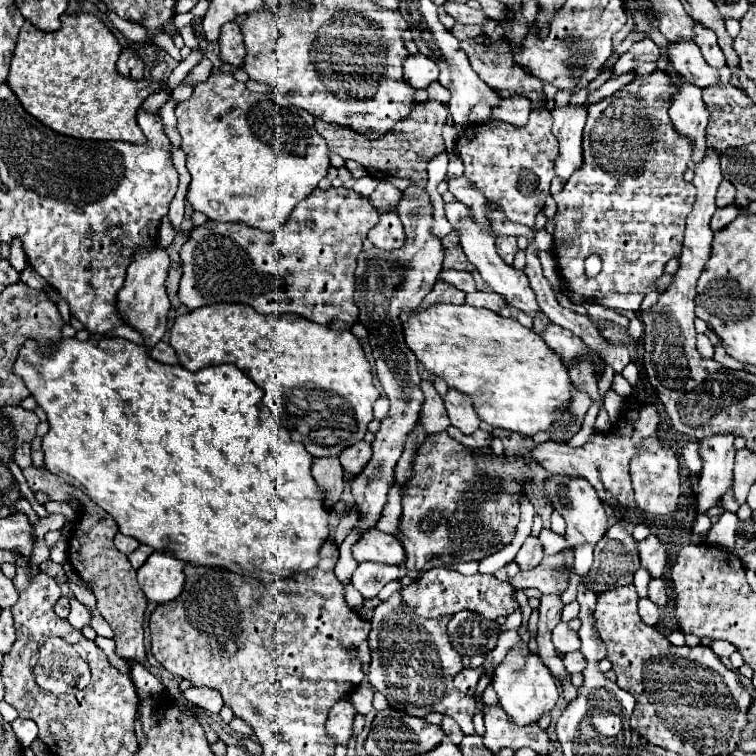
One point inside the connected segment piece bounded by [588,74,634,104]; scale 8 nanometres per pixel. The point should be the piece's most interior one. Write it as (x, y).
(610, 86)

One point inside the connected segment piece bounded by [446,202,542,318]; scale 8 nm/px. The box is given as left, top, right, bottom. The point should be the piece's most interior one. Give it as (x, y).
(513, 284)

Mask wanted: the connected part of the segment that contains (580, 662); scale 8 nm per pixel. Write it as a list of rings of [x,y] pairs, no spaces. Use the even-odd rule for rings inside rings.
[[[570,652],[570,654],[564,656],[564,666],[566,666],[568,674],[584,672],[584,668],[586,668],[586,658],[582,656],[582,652]]]

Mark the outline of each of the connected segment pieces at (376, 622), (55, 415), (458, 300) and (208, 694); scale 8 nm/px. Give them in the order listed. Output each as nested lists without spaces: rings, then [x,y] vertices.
[[[392,594],[386,602],[380,602],[374,608],[372,630],[368,636],[372,652],[368,680],[388,698],[392,708],[418,718],[424,718],[428,712],[440,712],[452,716],[464,734],[474,734],[472,718],[476,712],[476,700],[458,692],[452,684],[452,678],[464,668],[464,664],[462,656],[450,646],[446,634],[448,620],[450,616],[440,620],[416,616],[402,602],[400,594]]]
[[[90,336],[86,342],[76,338],[62,338],[54,344],[38,344],[36,340],[26,340],[26,346],[20,348],[14,374],[18,374],[28,386],[36,404],[48,414],[50,430],[42,438],[42,450],[46,454],[46,468],[64,478],[74,488],[86,492],[100,508],[104,508],[120,526],[120,532],[136,538],[142,544],[152,546],[154,550],[170,550],[180,560],[202,564],[202,566],[218,566],[228,568],[238,574],[254,576],[262,582],[282,580],[296,572],[304,572],[316,566],[318,550],[328,538],[328,512],[322,504],[322,494],[318,490],[316,480],[312,478],[310,464],[312,456],[300,442],[290,438],[290,432],[282,428],[270,414],[270,408],[262,402],[264,392],[236,366],[208,366],[198,372],[190,372],[182,366],[168,366],[152,360],[142,346],[136,346],[130,340],[108,338],[108,336]]]
[[[438,280],[438,284],[434,284],[432,292],[426,296],[426,300],[422,300],[422,308],[436,304],[436,302],[450,302],[450,304],[464,304],[466,302],[466,292],[454,288],[452,284],[446,284],[444,280]]]
[[[190,688],[184,692],[184,698],[188,702],[192,702],[194,706],[202,706],[204,710],[208,710],[212,714],[218,714],[224,706],[222,696],[212,688]]]

